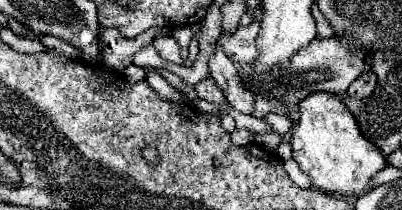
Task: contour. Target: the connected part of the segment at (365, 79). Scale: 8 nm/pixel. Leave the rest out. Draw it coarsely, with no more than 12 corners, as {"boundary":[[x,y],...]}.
{"boundary":[[365,72],[349,88],[357,100],[373,94],[377,84],[373,72]]}

